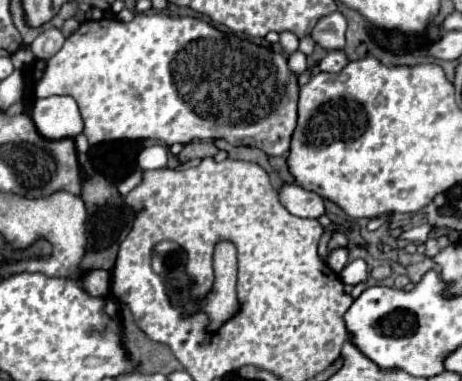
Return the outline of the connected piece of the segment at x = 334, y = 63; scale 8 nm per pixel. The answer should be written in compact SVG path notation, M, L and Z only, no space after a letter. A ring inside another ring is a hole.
M333 50L333 52L329 52L329 54L319 62L319 68L321 68L323 72L333 74L333 72L341 72L341 70L345 68L345 64L347 64L345 52L343 52L343 50Z

